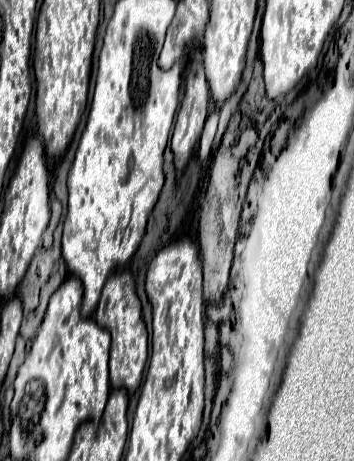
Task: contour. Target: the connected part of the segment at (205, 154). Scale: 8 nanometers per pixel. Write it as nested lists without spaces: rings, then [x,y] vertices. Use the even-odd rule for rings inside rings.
[[[213,111],[207,117],[207,123],[205,123],[205,129],[201,135],[201,143],[199,143],[199,159],[201,161],[209,161],[209,157],[211,157],[211,145],[213,145],[213,137],[217,131],[217,121],[219,121],[219,115],[217,115],[217,111]]]

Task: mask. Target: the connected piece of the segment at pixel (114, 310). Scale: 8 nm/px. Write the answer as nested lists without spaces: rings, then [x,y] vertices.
[[[121,271],[121,273],[115,273],[109,277],[109,281],[103,287],[99,307],[95,311],[95,321],[101,327],[107,327],[111,337],[113,337],[111,361],[109,361],[111,387],[125,389],[129,395],[133,395],[143,379],[143,369],[147,363],[147,339],[149,339],[149,335],[147,335],[147,327],[145,327],[143,317],[141,317],[141,303],[139,303],[139,297],[135,293],[135,281],[133,281],[133,275],[129,271]]]

